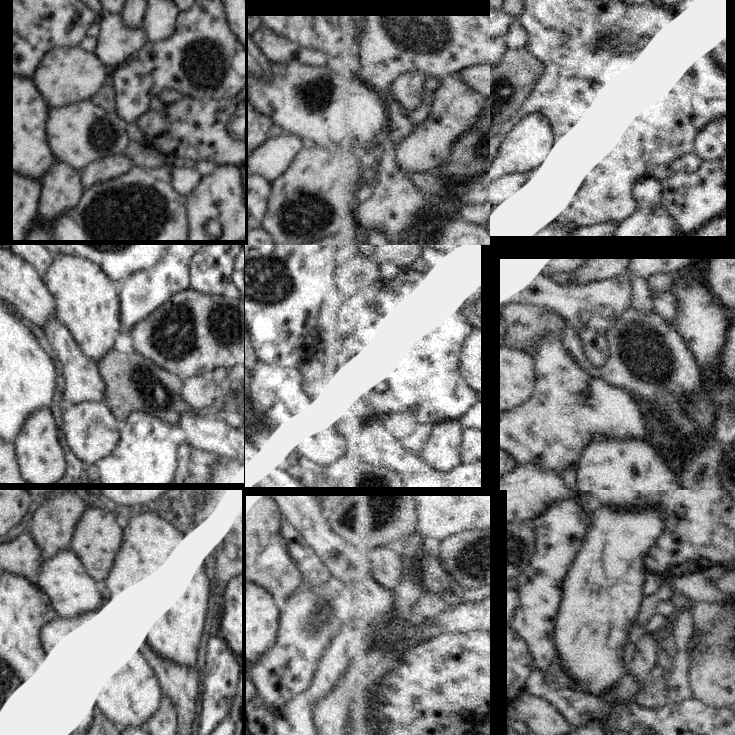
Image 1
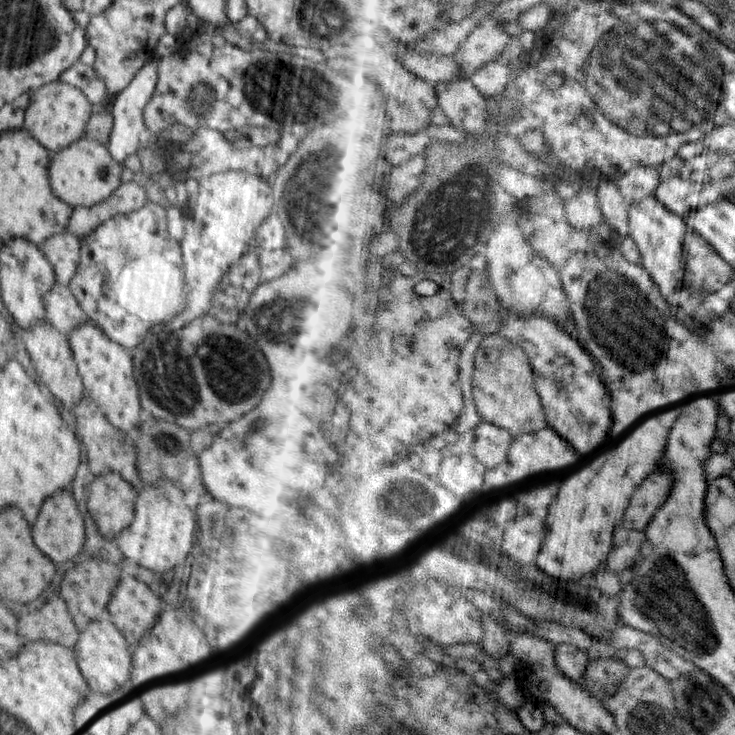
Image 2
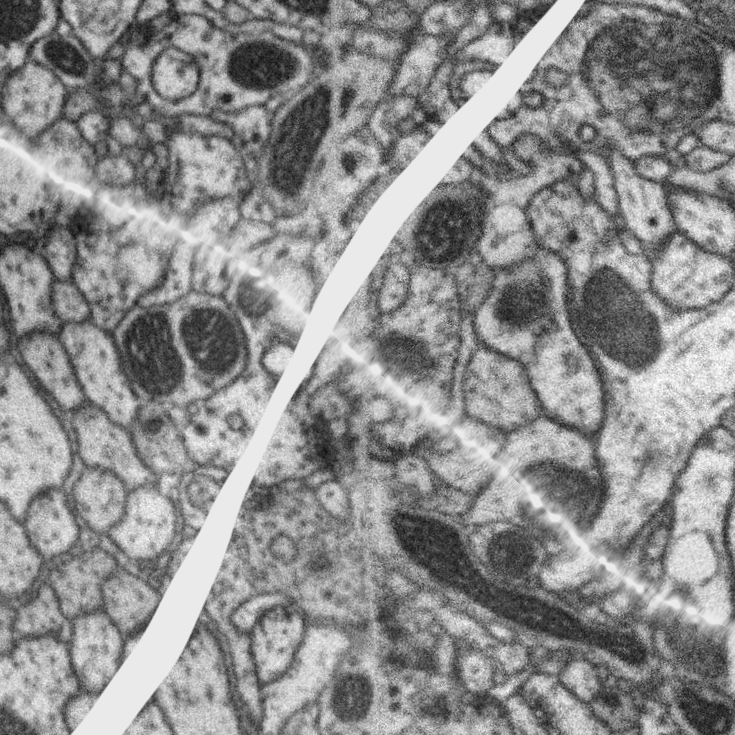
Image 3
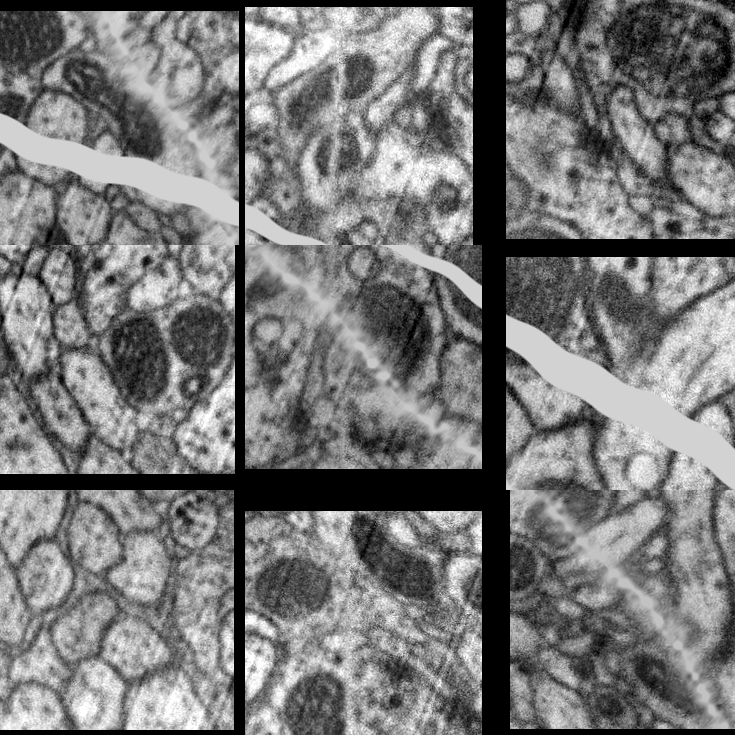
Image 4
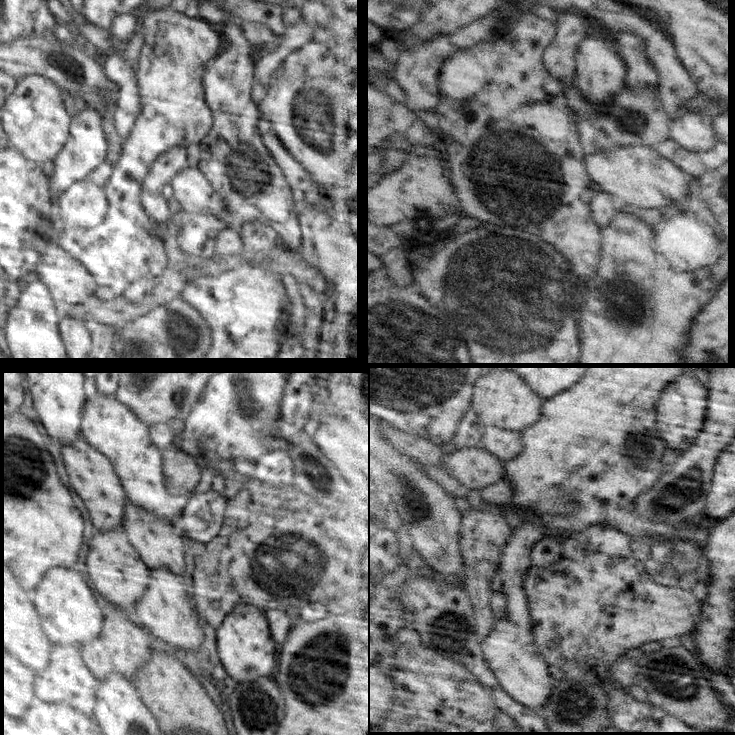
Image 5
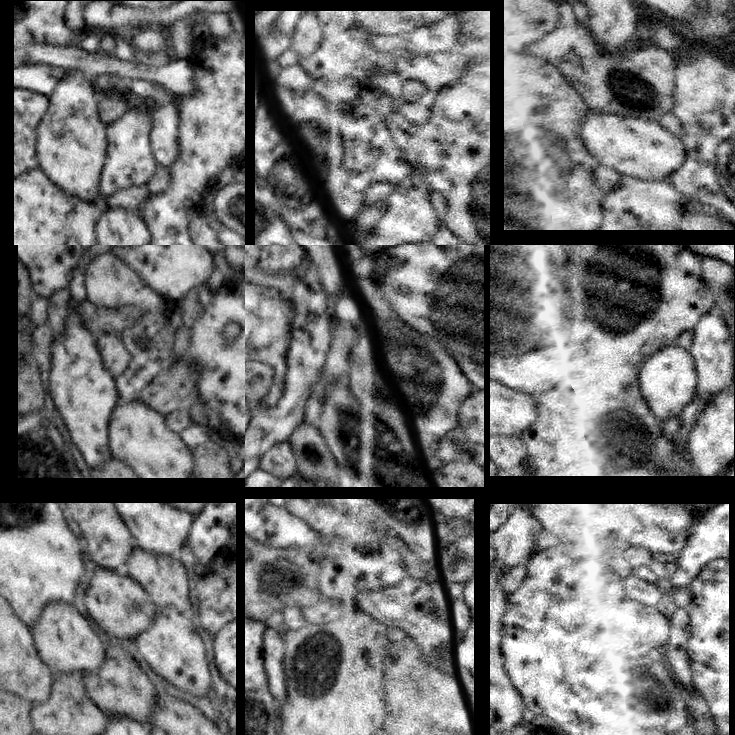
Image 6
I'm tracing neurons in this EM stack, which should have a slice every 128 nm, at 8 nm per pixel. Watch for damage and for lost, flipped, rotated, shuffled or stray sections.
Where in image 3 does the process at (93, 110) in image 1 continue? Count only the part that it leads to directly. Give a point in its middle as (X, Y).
(60, 158)

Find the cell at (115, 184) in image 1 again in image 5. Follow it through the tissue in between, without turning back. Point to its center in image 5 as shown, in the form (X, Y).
(125, 247)

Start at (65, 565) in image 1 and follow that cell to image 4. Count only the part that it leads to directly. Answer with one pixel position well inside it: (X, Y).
(95, 699)

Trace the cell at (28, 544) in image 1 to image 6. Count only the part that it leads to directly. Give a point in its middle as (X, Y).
(68, 713)

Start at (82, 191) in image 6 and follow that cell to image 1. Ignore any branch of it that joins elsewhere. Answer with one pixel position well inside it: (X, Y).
(67, 75)

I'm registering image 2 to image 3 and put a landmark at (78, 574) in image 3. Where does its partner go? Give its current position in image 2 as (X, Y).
(91, 599)

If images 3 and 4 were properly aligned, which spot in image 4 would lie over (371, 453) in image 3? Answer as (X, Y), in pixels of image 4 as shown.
(350, 447)

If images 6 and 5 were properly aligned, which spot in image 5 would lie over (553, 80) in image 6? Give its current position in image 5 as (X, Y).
(546, 96)

